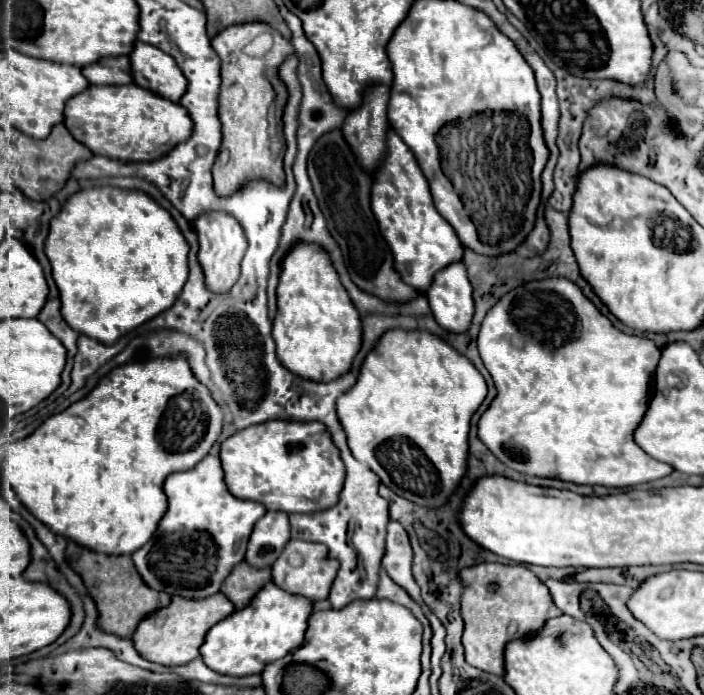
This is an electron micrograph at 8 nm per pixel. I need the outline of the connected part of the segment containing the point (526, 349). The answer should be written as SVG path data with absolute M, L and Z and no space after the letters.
M561 275L537 279L505 293L487 311L477 347L497 387L497 397L479 419L479 439L511 469L605 487L633 487L673 471L633 441L633 431L649 407L651 377L661 357L659 347L647 337L627 335L611 325L571 279Z

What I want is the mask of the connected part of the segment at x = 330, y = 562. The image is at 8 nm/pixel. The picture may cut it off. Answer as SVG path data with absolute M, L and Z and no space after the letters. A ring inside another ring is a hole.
M291 539L285 545L285 551L281 553L281 559L277 559L277 563L273 563L273 581L275 581L277 587L281 587L281 589L285 589L289 593L303 595L303 597L307 597L311 601L319 601L319 599L327 599L331 583L333 583L333 579L337 575L337 569L339 569L339 563L337 563L337 559L329 557L329 549L325 545L311 543L311 541L301 541L301 539ZM291 553L299 553L303 557L303 565L291 567L287 563Z

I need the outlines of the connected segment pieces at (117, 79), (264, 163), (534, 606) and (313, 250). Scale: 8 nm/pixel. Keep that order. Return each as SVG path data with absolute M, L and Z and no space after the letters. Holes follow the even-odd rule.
M127 55L103 59L101 63L93 63L93 67L83 67L81 71L91 85L127 85L133 81Z
M253 21L239 23L233 27L225 27L219 35L211 39L211 47L221 59L221 89L219 89L219 119L223 123L223 139L213 165L213 179L217 195L229 195L245 185L249 179L265 179L275 185L285 183L283 173L283 153L271 153L269 139L269 115L281 115L287 99L287 89L277 79L277 67L285 59L285 55L293 53L293 47L279 31L271 25ZM259 35L273 35L273 45L263 57L253 57L245 53L245 47Z
M479 563L459 571L463 583L461 617L465 621L463 647L465 661L473 667L503 677L503 649L509 641L537 633L547 619L561 615L549 589L521 565Z
M295 243L289 255L281 259L281 275L277 285L277 315L273 319L273 339L277 343L279 361L305 379L331 381L349 371L353 357L361 347L361 315L353 305L347 289L339 281L329 253L315 243Z

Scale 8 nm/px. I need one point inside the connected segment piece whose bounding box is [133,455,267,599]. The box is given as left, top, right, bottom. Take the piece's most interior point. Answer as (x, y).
(204, 534)

